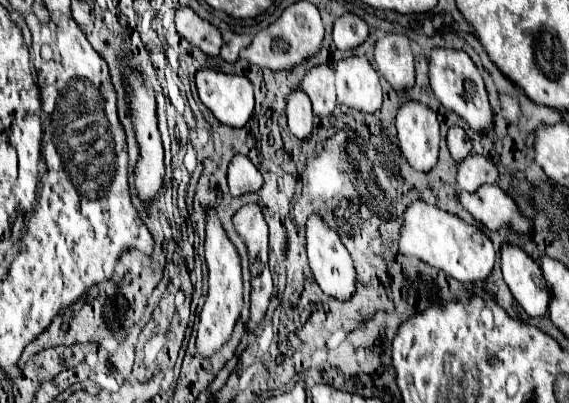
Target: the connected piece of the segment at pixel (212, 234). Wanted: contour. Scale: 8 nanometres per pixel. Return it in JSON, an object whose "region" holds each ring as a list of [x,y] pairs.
{"region":[[[212,205],[206,207],[206,265],[208,265],[208,295],[204,309],[200,313],[198,321],[198,337],[196,337],[196,353],[210,361],[216,351],[224,347],[226,341],[230,341],[234,327],[240,319],[240,311],[244,307],[244,281],[242,281],[242,259],[236,249],[236,245],[228,239],[228,233],[224,231],[220,217]]]}

